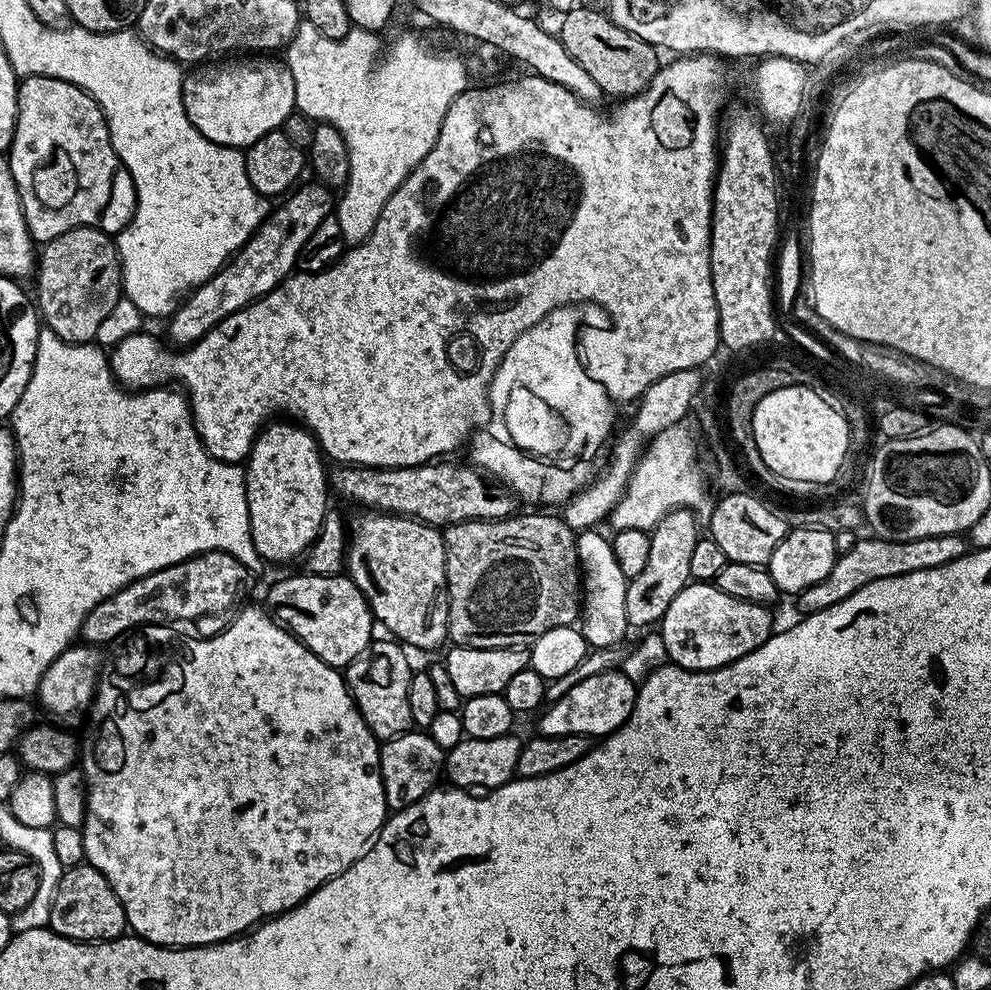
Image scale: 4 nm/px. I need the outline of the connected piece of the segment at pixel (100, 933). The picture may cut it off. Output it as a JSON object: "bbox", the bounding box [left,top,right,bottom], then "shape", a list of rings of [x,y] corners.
{"bbox":[48,862,128,942],"shape":[[[85,862],[73,868],[65,868],[61,874],[50,906],[48,927],[68,940],[99,942],[116,940],[125,935],[128,919],[110,882],[106,882],[104,875],[91,862]]]}

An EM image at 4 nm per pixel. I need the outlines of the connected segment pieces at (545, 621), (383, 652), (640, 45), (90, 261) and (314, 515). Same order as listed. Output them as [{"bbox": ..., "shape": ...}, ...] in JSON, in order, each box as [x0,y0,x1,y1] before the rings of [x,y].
[{"bbox":[443,510,582,648],"shape":[[[532,510],[529,516],[513,514],[505,520],[467,520],[461,524],[449,524],[443,529],[446,554],[446,584],[448,586],[448,640],[462,648],[518,648],[531,645],[546,630],[567,628],[577,623],[582,612],[582,573],[576,549],[577,533],[559,515],[543,516],[543,511]]]},{"bbox":[346,639,414,742],"shape":[[[373,639],[368,648],[362,650],[362,654],[358,654],[358,658],[354,658],[354,662],[350,662],[346,669],[346,683],[352,693],[352,700],[366,726],[380,742],[401,736],[413,727],[410,702],[406,702],[406,694],[410,690],[414,668],[408,665],[409,653],[395,639],[387,639]]]},{"bbox":[560,6,662,98],"shape":[[[577,6],[564,13],[562,30],[560,31],[562,46],[598,82],[605,97],[627,98],[637,96],[647,88],[648,83],[656,77],[656,71],[662,67],[661,61],[656,61],[657,49],[645,40],[639,40],[634,34],[622,30],[603,11],[596,8]]]},{"bbox":[34,228,122,344],"shape":[[[75,228],[74,230],[66,230],[66,234],[58,234],[58,238],[47,241],[39,251],[37,257],[37,267],[34,276],[36,280],[36,296],[34,292],[34,304],[38,309],[38,316],[41,321],[50,330],[54,330],[54,334],[58,334],[63,341],[71,344],[91,343],[95,338],[98,330],[105,322],[106,318],[113,312],[119,300],[122,300],[122,281],[120,278],[120,256],[116,253],[116,241],[107,232],[103,232],[101,228]]]},{"bbox":[246,423,330,564],"shape":[[[275,423],[261,428],[252,445],[246,479],[254,546],[265,562],[284,564],[287,560],[300,560],[318,538],[324,513],[330,508],[330,484],[316,437],[299,423]]]}]

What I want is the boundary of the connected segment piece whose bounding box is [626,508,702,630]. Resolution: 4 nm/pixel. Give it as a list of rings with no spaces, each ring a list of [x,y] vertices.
[[[676,508],[666,513],[650,531],[650,559],[638,578],[629,580],[626,590],[626,618],[633,629],[651,629],[663,620],[670,602],[692,580],[690,574],[690,557],[696,541],[701,539],[702,532],[698,527],[694,512],[689,508]]]

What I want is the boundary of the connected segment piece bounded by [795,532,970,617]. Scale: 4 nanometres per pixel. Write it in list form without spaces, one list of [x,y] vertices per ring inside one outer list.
[[[951,532],[941,536],[927,536],[913,540],[877,540],[875,538],[857,539],[856,545],[845,553],[837,555],[834,566],[822,578],[822,582],[814,582],[814,586],[806,586],[795,597],[796,608],[801,617],[818,614],[818,610],[826,610],[830,606],[838,606],[850,594],[862,590],[870,582],[878,582],[882,578],[894,578],[902,574],[914,574],[918,570],[930,570],[942,566],[951,560],[962,558],[970,550],[970,544],[963,535]]]

